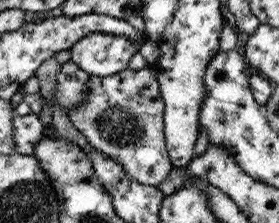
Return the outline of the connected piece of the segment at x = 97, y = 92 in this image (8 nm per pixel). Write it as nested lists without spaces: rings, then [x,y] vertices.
[[[151,66],[138,70],[126,68],[108,77],[92,75],[88,78],[87,99],[80,105],[74,105],[66,113],[74,129],[84,135],[92,148],[96,148],[96,150],[122,166],[122,169],[130,179],[134,179],[140,184],[157,186],[166,178],[172,165],[169,160],[170,157],[166,153],[162,123],[164,104],[159,95],[155,69]]]

